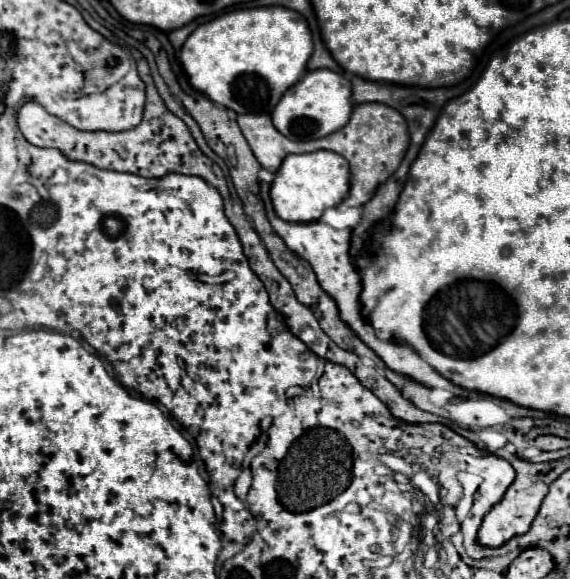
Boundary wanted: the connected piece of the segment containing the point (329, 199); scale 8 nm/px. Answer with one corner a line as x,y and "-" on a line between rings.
316,150
310,154
290,154
274,174
270,198
274,212
286,222
316,222
324,210
338,206
346,194
350,172
348,162
330,150

